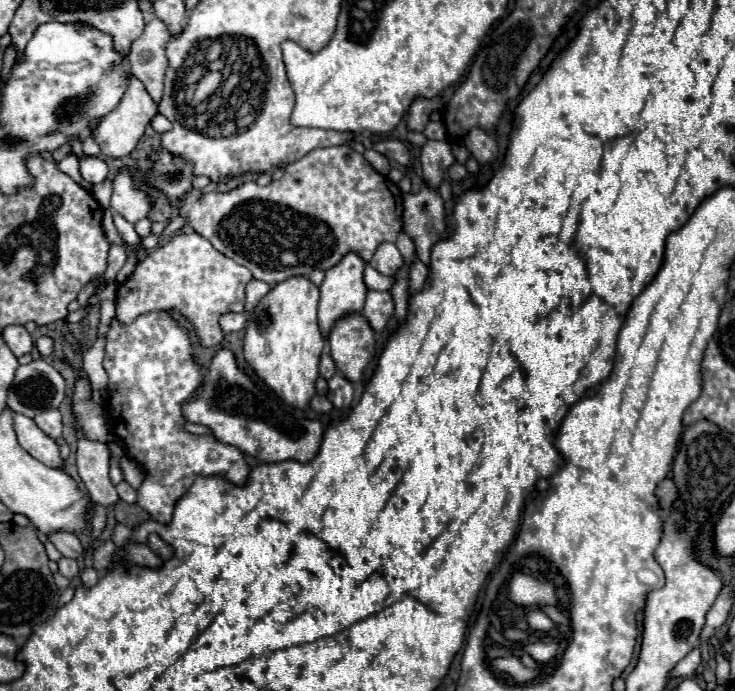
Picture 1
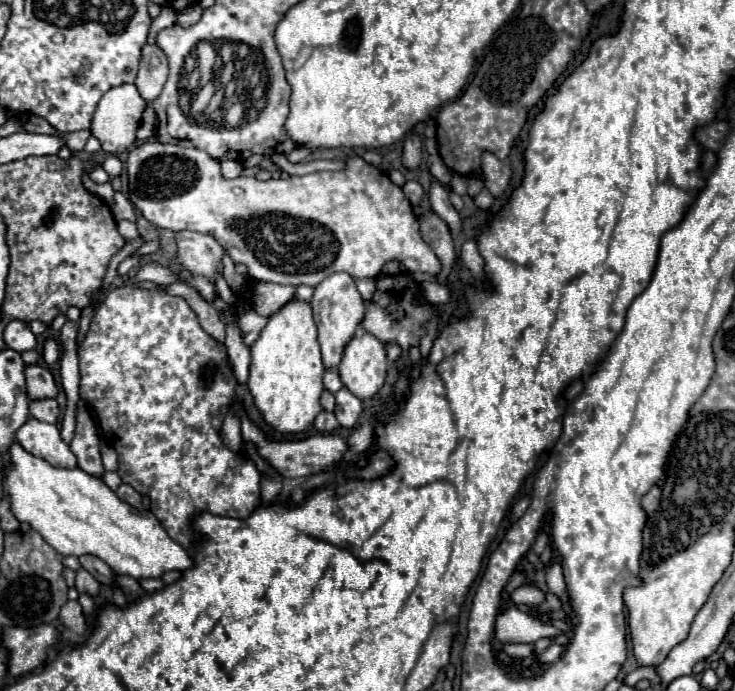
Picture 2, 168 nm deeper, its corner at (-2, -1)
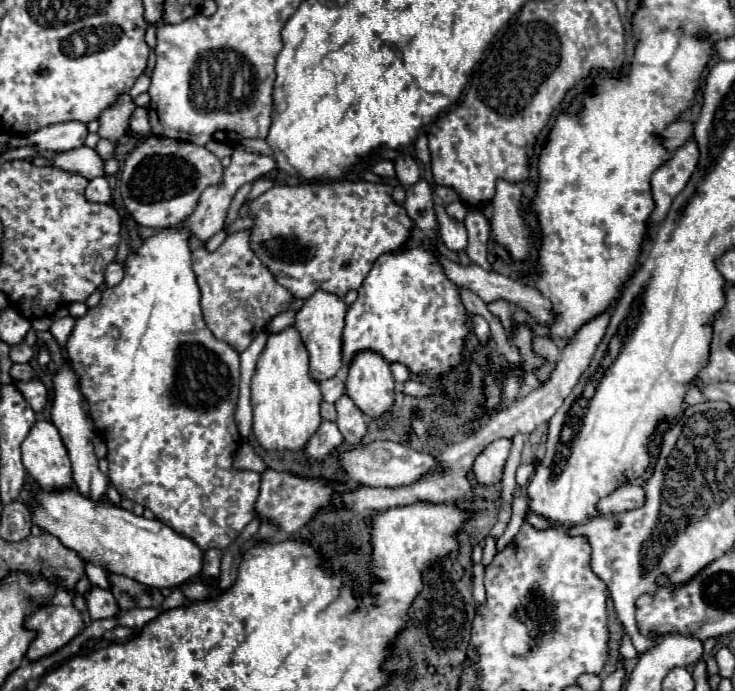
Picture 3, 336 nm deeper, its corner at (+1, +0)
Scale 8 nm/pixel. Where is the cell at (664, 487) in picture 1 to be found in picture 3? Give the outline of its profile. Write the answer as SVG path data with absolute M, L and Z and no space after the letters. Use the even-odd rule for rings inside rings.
M625 483L619 489L615 489L613 493L609 493L607 497L599 499L597 503L597 511L599 515L609 515L609 513L621 513L621 511L629 511L635 507L641 507L645 501L645 491L641 485L631 485Z

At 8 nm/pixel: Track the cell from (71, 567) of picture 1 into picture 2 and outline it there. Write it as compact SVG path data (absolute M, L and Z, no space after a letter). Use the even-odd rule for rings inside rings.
M84 568L76 570L76 590L78 592L88 592L88 594L96 596L98 588L100 588L100 584L94 580L94 576L88 570L84 570Z

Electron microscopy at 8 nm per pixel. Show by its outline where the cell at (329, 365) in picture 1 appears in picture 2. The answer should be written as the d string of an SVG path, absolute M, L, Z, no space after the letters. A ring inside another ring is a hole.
M326 370L324 372L324 388L330 390L332 394L342 388L342 380L340 380L340 376L338 376L336 370Z

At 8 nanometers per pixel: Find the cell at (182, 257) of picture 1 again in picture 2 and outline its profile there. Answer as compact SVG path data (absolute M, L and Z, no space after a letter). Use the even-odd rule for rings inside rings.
M176 232L178 254L176 260L184 272L204 276L216 284L216 276L222 274L224 250L214 236L200 232Z

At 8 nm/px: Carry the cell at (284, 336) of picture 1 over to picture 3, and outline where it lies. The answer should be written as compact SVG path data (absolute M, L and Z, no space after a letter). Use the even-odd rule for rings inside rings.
M295 327L269 335L251 381L253 433L267 451L299 451L321 425L319 383L309 377L309 353Z

